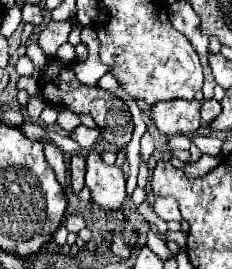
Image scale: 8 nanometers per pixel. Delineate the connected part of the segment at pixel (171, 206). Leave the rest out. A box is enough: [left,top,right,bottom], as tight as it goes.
[153,197,182,222]

